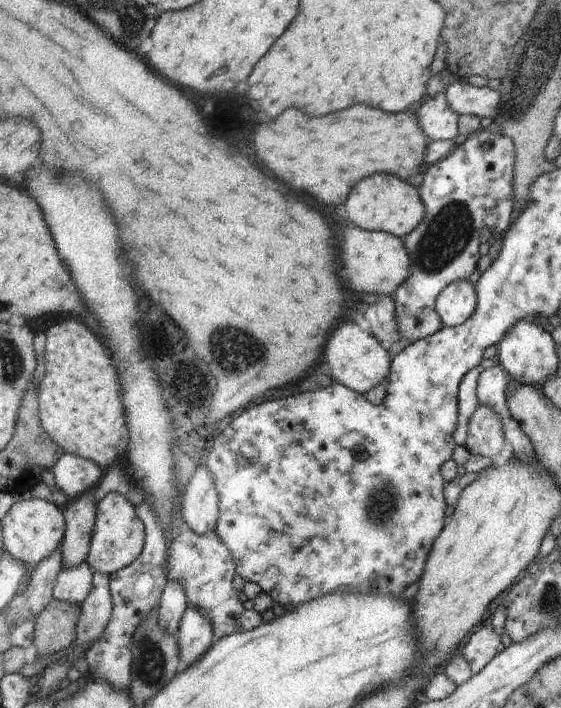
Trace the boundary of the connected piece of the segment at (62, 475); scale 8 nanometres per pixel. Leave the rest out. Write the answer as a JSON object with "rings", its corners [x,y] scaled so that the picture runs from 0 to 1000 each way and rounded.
{"rings":[[[123,640],[107,644],[91,664],[100,674],[100,689],[114,695],[121,706],[171,689],[185,665],[164,650]]]}

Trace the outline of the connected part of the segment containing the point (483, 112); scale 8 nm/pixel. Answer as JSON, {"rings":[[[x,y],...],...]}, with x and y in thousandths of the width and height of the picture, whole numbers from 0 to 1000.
{"rings":[[[809,110],[791,136],[813,162],[870,165],[877,171],[888,167],[891,133],[870,123],[850,124],[827,112]]]}

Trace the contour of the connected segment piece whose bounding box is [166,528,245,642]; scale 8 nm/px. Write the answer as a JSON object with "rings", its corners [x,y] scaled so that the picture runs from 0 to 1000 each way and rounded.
{"rings":[[[330,746],[324,754],[303,770],[298,782],[298,819],[321,822],[332,839],[333,857],[357,862],[374,879],[381,893],[380,907],[392,901],[430,891],[424,870],[435,864],[433,852],[422,845],[422,833],[414,826],[421,812],[421,797],[406,771],[385,757],[383,749],[367,754],[349,754],[342,747]]]}

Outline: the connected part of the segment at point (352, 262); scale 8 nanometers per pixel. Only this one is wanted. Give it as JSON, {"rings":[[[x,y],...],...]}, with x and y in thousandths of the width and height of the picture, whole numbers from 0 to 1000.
{"rings":[[[613,314],[613,333],[606,339],[610,379],[606,393],[635,415],[702,417],[702,410],[731,390],[731,364],[717,345],[717,338],[676,326],[636,322],[627,314]]]}

